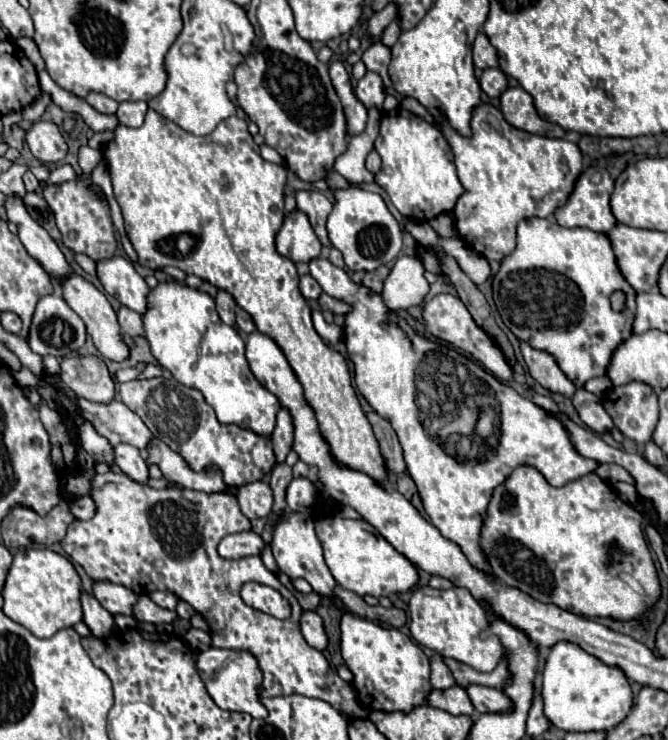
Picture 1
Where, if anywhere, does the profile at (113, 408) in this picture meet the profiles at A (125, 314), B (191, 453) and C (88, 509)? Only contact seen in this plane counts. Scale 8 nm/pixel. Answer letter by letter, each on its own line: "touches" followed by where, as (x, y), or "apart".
A: apart
B: touches (138, 416)
C: apart

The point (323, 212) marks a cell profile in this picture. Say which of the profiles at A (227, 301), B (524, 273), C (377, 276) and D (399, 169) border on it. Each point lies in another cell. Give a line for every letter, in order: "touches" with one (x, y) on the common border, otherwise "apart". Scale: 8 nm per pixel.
A: apart
B: apart
C: apart
D: apart

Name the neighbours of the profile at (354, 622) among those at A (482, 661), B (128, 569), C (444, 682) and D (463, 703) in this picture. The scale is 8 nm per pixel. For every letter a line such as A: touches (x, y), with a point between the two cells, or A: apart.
A: touches (417, 642)
B: touches (358, 699)
C: touches (429, 672)
D: touches (426, 695)

